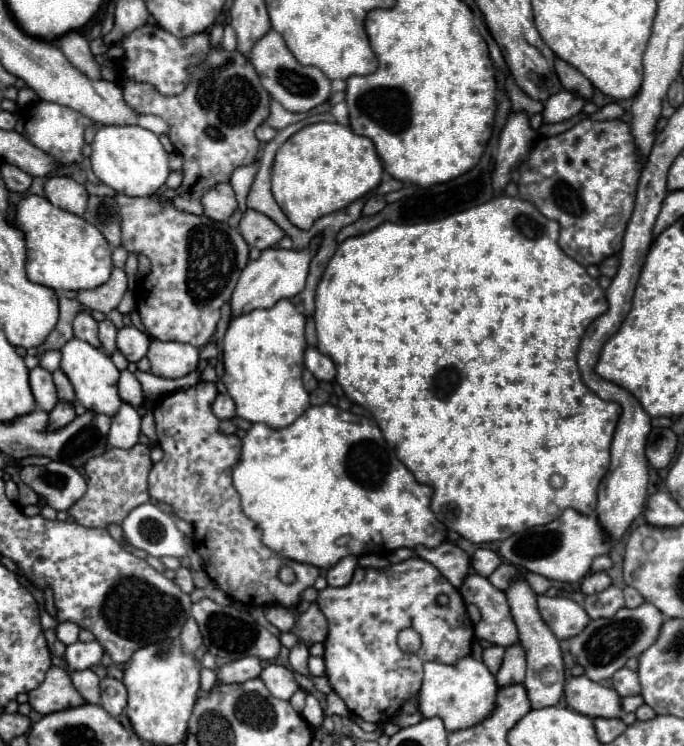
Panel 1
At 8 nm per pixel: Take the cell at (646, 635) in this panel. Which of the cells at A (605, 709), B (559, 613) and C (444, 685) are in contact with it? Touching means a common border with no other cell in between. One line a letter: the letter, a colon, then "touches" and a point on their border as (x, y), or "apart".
A: touches (593, 680)
B: touches (578, 633)
C: apart

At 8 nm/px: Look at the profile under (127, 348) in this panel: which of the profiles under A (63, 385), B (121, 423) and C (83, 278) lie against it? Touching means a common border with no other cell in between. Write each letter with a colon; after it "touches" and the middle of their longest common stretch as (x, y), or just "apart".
A: apart
B: apart
C: apart

